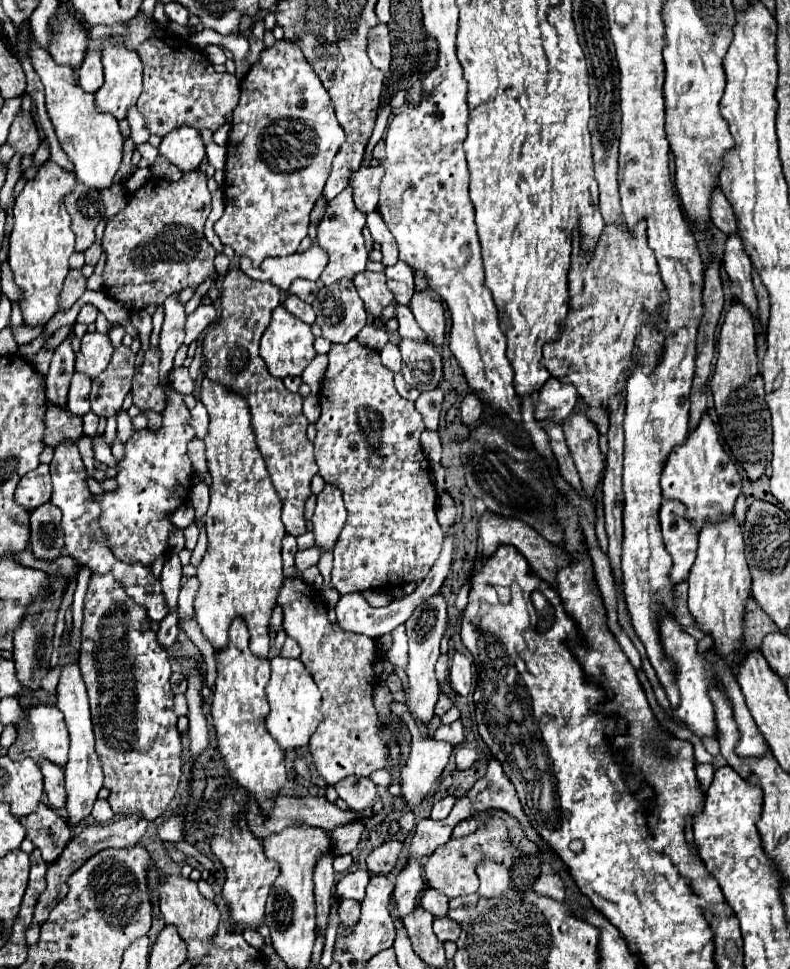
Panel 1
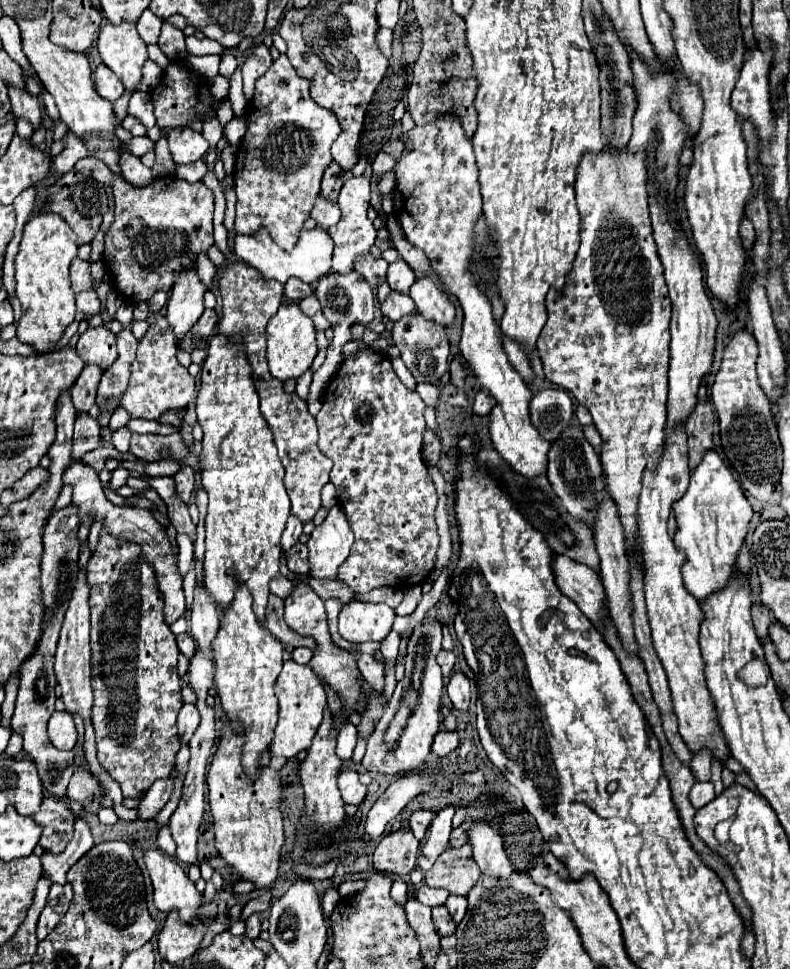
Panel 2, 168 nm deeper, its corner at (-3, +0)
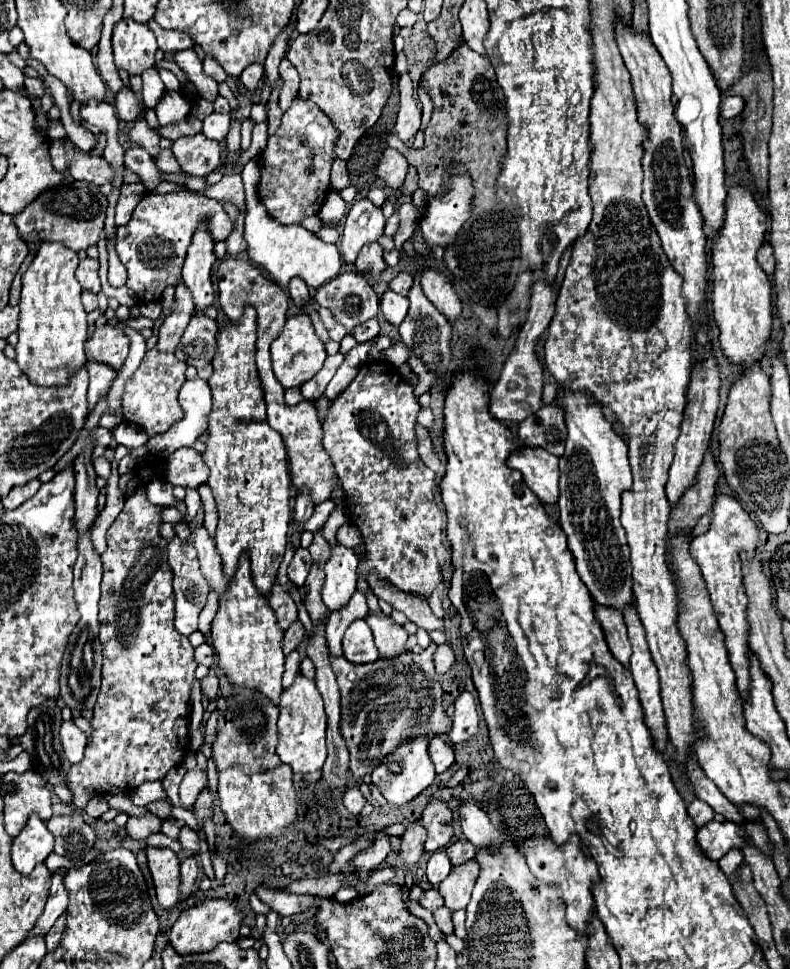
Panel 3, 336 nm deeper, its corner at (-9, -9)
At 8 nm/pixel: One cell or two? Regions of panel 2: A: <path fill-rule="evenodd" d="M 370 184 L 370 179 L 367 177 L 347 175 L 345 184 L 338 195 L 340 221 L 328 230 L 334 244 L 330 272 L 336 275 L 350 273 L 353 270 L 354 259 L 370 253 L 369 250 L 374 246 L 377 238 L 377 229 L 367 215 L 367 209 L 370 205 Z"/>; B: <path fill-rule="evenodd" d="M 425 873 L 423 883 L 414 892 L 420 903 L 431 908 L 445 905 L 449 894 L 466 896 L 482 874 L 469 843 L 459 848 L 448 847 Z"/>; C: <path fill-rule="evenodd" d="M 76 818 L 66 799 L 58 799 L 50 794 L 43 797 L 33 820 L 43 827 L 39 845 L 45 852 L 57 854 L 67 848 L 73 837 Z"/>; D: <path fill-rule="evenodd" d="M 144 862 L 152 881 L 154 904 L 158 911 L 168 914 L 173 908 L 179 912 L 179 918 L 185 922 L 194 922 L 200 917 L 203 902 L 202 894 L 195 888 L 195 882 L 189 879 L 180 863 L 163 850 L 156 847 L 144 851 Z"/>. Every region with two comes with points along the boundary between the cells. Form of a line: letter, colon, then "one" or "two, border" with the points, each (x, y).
A: one
B: two, border (423, 883), (428, 886), (444, 888), (450, 893)
C: one
D: one

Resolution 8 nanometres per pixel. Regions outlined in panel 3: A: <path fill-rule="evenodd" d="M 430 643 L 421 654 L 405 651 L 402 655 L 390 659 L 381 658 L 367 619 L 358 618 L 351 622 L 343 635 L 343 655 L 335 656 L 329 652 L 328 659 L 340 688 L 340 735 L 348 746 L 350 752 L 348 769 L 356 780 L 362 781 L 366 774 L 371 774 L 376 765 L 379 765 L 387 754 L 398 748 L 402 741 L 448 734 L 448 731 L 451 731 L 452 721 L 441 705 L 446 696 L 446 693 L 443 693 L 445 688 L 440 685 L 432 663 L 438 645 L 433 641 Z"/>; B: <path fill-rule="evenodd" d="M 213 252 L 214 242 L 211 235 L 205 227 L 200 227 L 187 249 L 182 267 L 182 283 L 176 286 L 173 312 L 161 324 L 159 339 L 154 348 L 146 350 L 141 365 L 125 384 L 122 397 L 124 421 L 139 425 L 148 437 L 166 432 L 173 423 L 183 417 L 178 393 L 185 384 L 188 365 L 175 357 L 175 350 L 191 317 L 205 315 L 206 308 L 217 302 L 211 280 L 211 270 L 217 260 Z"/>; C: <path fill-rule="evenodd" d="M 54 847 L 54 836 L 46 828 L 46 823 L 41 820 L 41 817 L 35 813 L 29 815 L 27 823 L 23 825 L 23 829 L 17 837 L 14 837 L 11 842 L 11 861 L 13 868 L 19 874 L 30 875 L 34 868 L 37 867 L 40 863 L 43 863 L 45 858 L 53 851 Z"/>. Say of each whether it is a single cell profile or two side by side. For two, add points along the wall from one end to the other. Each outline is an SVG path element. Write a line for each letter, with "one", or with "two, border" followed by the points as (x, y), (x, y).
A: two, border (343, 654), (350, 661), (358, 664), (380, 658)
B: two, border (181, 283), (190, 293), (194, 314)
C: one

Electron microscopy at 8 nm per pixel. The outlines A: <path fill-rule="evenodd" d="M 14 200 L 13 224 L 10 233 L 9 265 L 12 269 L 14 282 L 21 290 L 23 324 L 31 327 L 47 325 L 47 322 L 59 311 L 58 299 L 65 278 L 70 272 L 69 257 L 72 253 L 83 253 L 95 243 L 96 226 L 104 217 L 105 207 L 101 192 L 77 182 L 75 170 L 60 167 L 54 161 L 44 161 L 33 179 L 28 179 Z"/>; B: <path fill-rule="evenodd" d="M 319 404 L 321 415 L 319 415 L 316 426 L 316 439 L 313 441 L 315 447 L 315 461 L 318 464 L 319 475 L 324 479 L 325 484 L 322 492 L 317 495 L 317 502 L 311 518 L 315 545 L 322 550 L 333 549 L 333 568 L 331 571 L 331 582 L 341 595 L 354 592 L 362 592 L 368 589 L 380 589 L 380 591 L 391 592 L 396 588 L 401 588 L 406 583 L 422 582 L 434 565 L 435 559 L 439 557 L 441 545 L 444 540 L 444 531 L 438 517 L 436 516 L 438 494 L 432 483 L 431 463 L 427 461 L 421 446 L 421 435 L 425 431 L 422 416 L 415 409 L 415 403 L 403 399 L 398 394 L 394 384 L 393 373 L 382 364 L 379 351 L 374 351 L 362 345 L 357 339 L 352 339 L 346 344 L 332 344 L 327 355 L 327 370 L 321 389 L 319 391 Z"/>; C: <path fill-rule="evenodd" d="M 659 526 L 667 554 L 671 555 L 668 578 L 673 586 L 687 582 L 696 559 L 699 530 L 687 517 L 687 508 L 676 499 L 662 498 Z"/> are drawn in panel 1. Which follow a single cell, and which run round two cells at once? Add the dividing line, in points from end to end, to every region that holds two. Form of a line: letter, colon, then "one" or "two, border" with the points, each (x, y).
A: two, border (76, 181), (64, 199), (70, 217), (70, 228), (75, 236), (75, 251)
B: two, border (325, 483), (333, 484), (341, 492), (346, 511), (345, 521), (342, 524), (333, 548)
C: one

